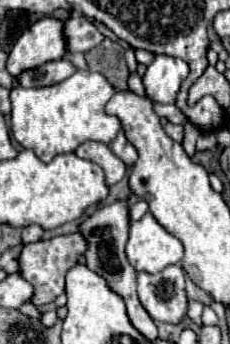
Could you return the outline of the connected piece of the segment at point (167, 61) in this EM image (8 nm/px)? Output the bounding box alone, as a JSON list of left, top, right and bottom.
[142,55,190,103]

